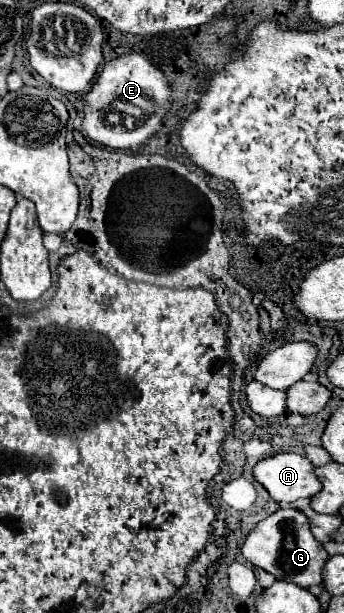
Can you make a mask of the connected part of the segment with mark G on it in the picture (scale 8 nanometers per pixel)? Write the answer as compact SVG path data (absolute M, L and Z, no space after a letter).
M294 507L290 509L278 509L264 521L260 521L244 539L240 545L242 555L256 567L268 571L276 579L290 581L302 587L312 587L322 583L322 567L328 559L328 553L324 547L314 539L308 519Z

